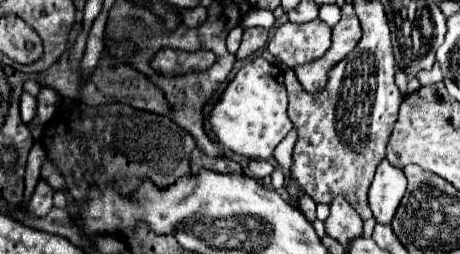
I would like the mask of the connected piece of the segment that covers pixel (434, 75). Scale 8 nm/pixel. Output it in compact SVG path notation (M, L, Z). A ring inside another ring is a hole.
M436 64L430 72L420 74L420 78L418 79L422 82L422 86L428 86L428 84L438 84L438 82L442 82L442 72L440 72L440 68L438 68L438 64Z

